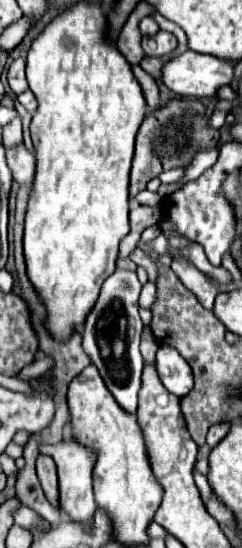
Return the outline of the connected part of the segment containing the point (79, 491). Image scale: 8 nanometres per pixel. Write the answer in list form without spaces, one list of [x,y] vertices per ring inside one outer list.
[[[75,438],[69,440],[61,440],[57,444],[42,445],[41,454],[49,454],[55,464],[57,464],[57,472],[59,472],[59,490],[61,490],[61,508],[71,516],[71,520],[75,522],[91,522],[93,514],[95,514],[95,498],[93,498],[93,466],[97,460],[95,450],[91,450],[89,446],[77,442]]]

